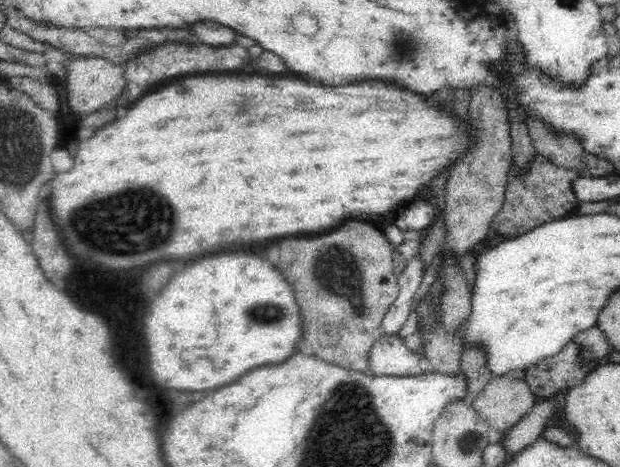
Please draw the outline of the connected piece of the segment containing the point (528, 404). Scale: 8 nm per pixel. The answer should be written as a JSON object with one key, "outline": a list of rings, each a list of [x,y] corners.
{"outline":[[[493,377],[470,406],[488,426],[506,432],[537,403],[531,387],[521,377]]]}

